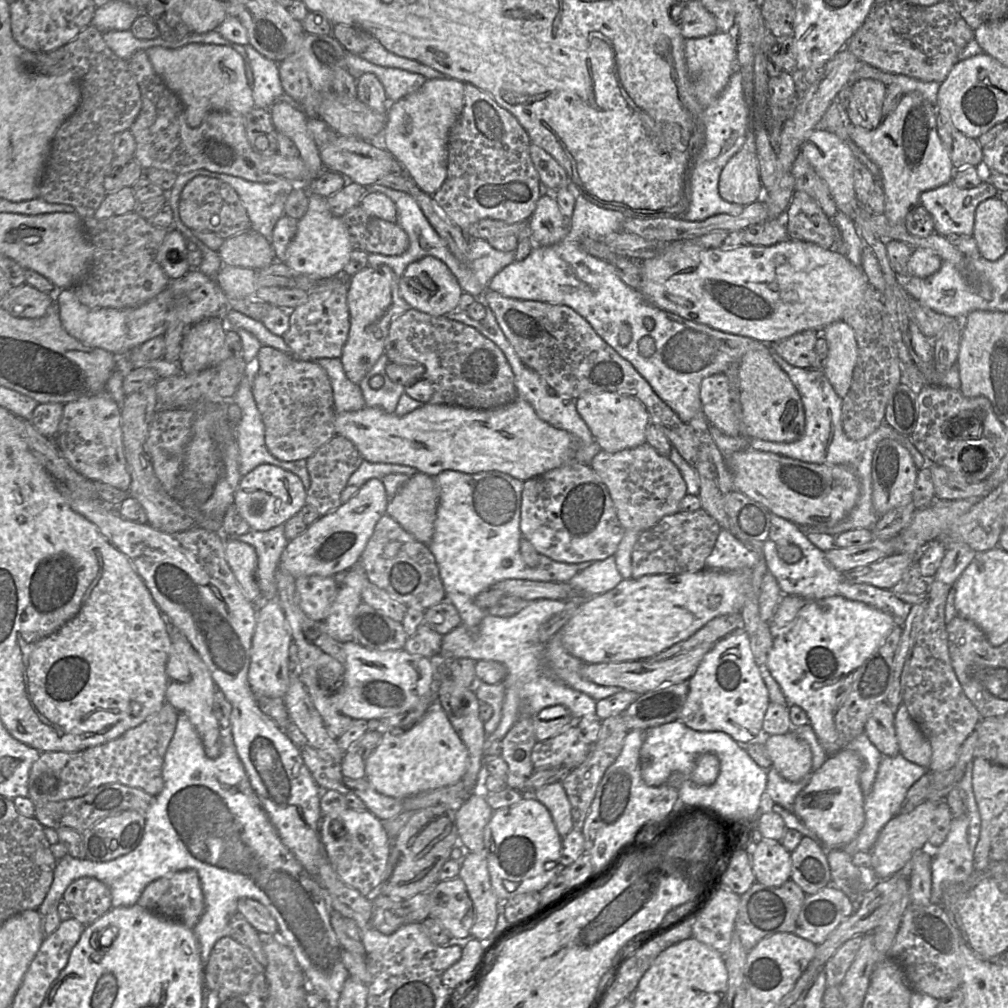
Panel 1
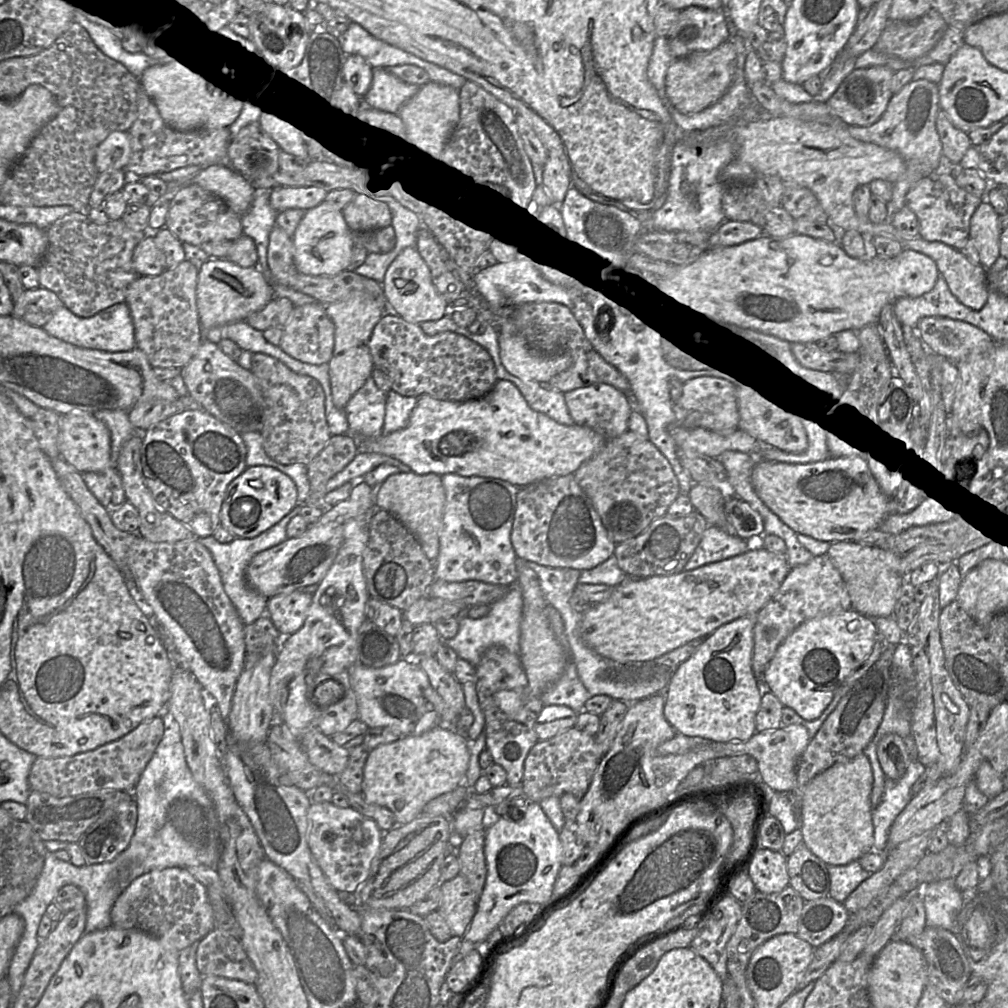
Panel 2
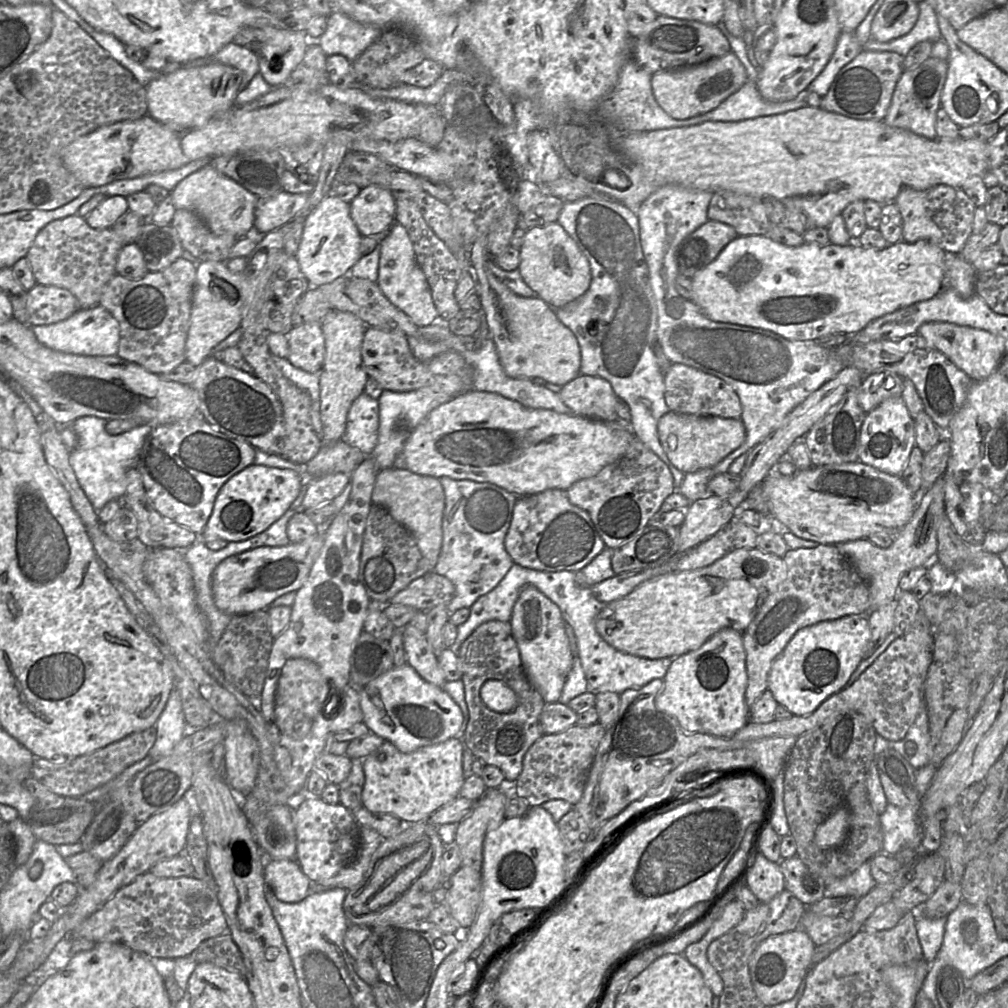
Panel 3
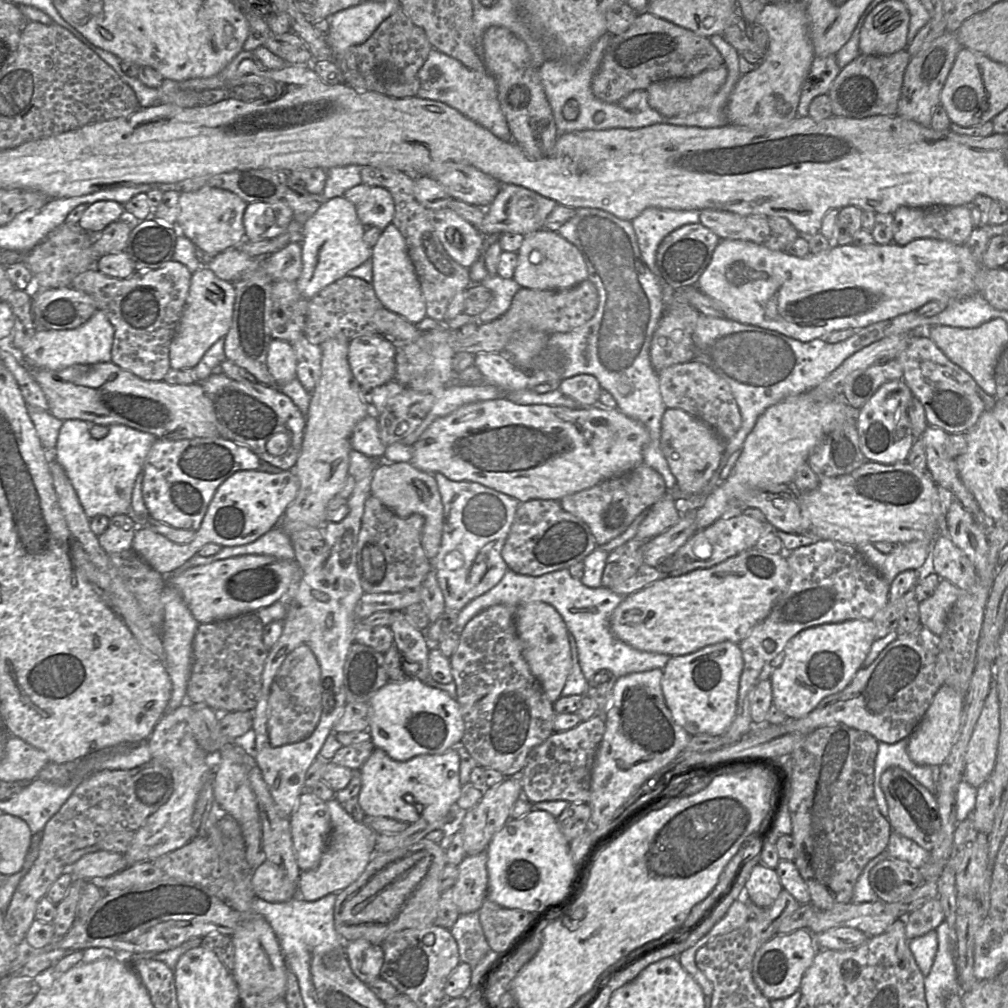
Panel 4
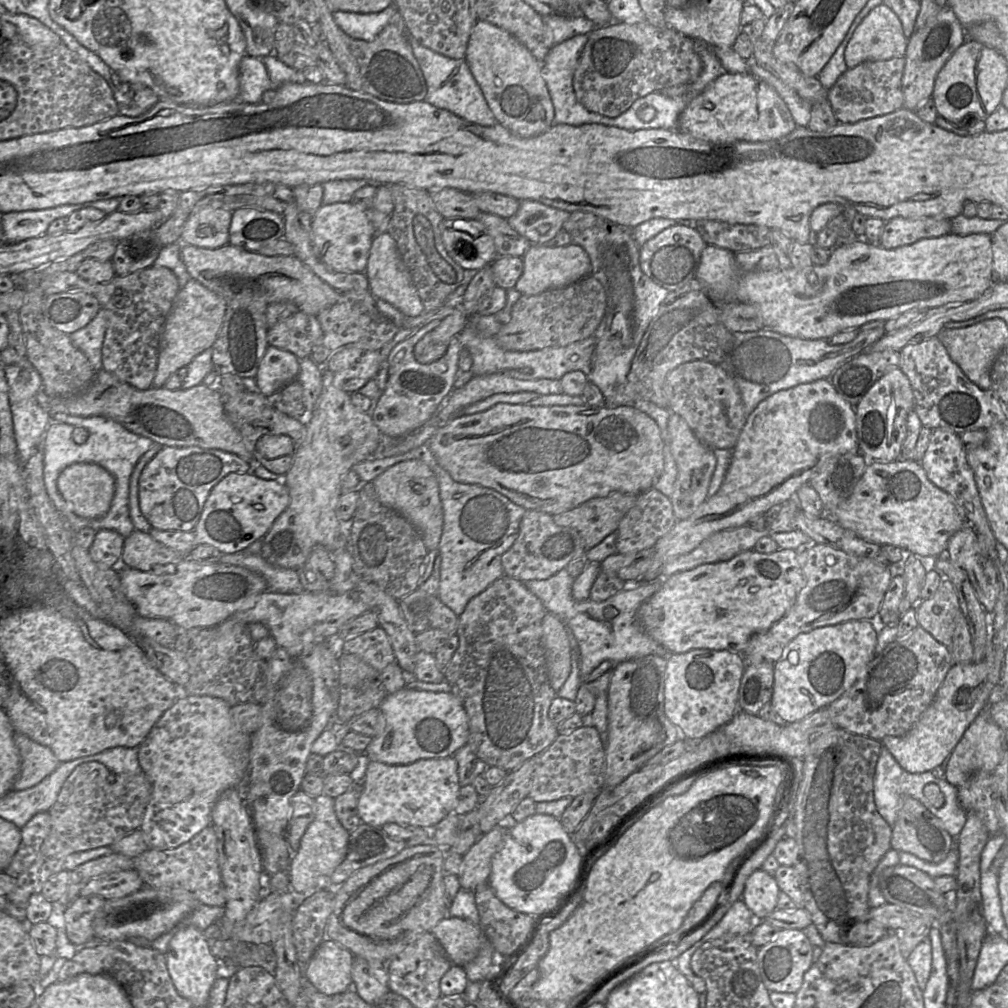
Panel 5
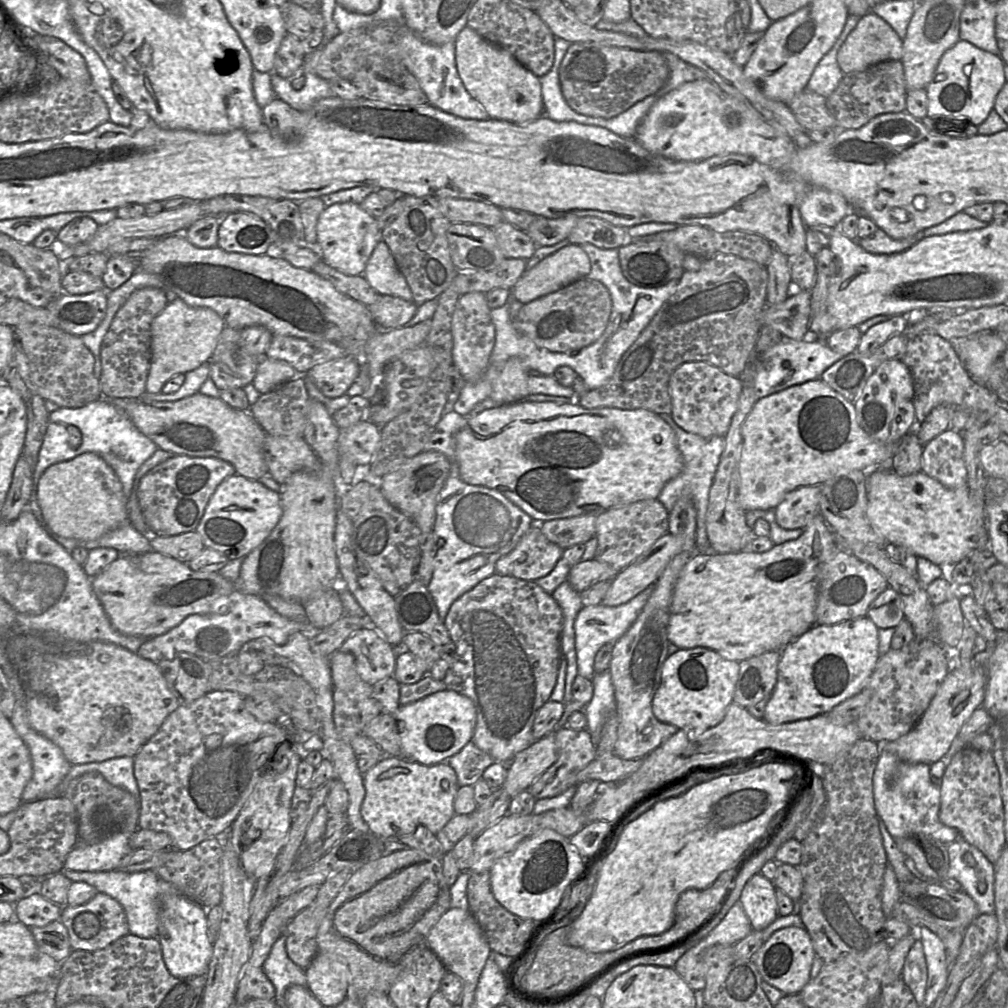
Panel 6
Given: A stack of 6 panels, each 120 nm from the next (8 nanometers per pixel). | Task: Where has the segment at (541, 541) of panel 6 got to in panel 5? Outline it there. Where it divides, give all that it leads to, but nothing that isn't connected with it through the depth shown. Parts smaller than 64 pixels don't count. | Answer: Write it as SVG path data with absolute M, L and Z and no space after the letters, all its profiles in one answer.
M535 510L525 511L518 536L513 545L502 555L504 575L522 582L547 579L565 568L577 555L586 553L578 532L562 527L553 521L552 515Z

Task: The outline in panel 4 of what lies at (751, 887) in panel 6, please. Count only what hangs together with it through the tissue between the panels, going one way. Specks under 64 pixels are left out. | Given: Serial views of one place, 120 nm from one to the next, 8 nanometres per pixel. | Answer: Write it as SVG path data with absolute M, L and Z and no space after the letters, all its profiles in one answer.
M759 863L746 881L744 897L762 908L769 908L783 889L776 870Z

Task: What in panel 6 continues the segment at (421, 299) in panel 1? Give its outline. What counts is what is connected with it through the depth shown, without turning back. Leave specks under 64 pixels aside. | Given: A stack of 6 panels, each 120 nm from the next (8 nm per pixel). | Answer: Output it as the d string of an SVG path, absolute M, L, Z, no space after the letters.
M380 240L374 248L367 261L363 277L379 294L413 302L412 291L383 240Z

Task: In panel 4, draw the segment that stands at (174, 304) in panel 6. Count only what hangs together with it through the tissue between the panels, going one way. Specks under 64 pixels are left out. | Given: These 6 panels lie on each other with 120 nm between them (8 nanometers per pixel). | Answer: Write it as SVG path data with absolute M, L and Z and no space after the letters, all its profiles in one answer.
M206 266L192 274L186 304L169 347L171 369L194 368L208 349L225 337L232 323L234 303L233 282L218 278Z

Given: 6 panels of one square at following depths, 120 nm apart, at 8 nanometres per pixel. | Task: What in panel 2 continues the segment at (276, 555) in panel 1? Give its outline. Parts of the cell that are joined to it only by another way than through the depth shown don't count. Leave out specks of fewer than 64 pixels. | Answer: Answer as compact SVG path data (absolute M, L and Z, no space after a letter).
M304 502L298 503L298 505L279 522L254 538L236 537L228 543L218 542L213 535L198 538L210 551L220 572L224 590L245 625L253 623L263 615L267 615L266 608L268 603L267 597L255 591L248 585L246 580L246 569L256 554L274 547L288 539L286 531L287 525L292 517L300 513L300 508L303 504Z

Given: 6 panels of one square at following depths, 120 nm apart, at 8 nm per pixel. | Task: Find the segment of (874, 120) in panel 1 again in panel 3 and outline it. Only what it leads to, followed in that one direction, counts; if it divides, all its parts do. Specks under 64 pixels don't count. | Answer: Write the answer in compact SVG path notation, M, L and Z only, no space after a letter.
M861 51L837 74L828 93L822 98L820 108L854 119L883 120L904 72L904 59L895 52Z

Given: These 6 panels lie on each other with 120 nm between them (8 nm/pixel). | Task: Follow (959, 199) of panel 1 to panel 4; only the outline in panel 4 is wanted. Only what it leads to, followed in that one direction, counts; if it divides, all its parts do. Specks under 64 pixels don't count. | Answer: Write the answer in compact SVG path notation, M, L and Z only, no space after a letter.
M931 205L925 207L901 206L893 215L893 242L899 245L906 245L919 238L946 240L957 245L963 245L968 240L975 227L972 222L969 205Z

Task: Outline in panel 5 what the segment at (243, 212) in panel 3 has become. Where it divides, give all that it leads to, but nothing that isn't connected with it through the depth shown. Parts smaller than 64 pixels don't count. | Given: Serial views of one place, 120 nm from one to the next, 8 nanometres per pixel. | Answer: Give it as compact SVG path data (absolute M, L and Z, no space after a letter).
M210 206L195 207L184 224L180 241L207 249L228 245L232 212Z

